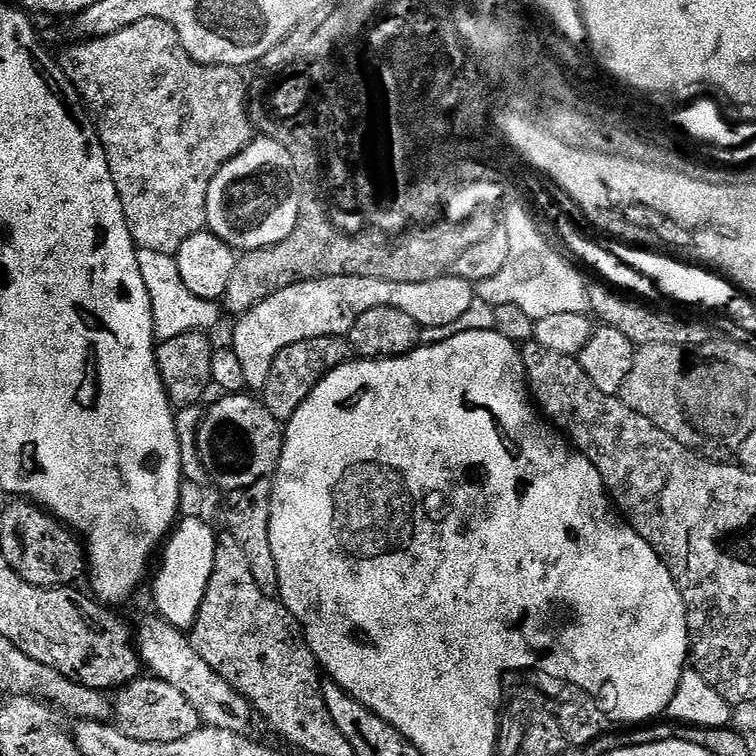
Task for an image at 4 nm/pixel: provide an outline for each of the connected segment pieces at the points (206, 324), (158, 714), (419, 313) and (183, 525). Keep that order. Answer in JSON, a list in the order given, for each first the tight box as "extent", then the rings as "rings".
[{"extent":[136,249,222,341],"rings":[[[139,249],[136,253],[138,266],[142,270],[142,282],[150,294],[150,310],[154,314],[154,330],[157,341],[178,338],[178,334],[191,332],[207,333],[220,320],[222,308],[217,301],[198,298],[190,294],[182,274],[178,274],[178,262],[175,255],[167,256],[158,250]]]},{"extent":[114,678,201,742],"rings":[[[137,678],[125,684],[114,696],[114,723],[122,734],[138,738],[138,742],[174,742],[186,738],[201,728],[200,715],[186,697],[155,678]]]},{"extent":[230,274,478,390],"rings":[[[445,274],[430,282],[382,282],[382,278],[356,278],[355,276],[335,276],[321,280],[298,282],[270,294],[258,306],[243,313],[232,332],[230,346],[242,365],[246,385],[252,390],[263,390],[268,377],[268,367],[286,346],[302,342],[306,338],[323,336],[347,336],[349,330],[366,314],[366,310],[378,310],[378,306],[390,306],[410,314],[421,329],[448,328],[456,324],[478,300],[474,286],[454,274]]]},{"extent":[151,517,217,630],"rings":[[[183,517],[173,527],[169,537],[162,545],[159,553],[160,569],[151,577],[152,580],[152,600],[156,603],[155,611],[166,622],[170,622],[181,630],[191,629],[192,624],[198,618],[198,610],[206,598],[206,586],[210,586],[210,574],[214,574],[214,550],[216,549],[217,529],[212,529],[207,524],[207,519]]]}]

